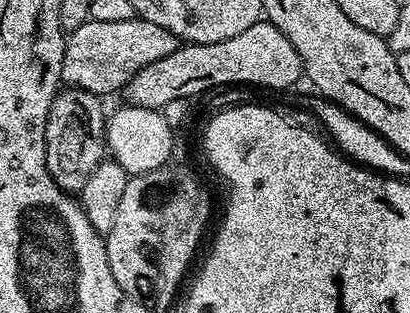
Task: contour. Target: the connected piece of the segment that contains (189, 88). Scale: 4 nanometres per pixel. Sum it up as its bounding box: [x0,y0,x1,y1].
[122,21,303,111]

